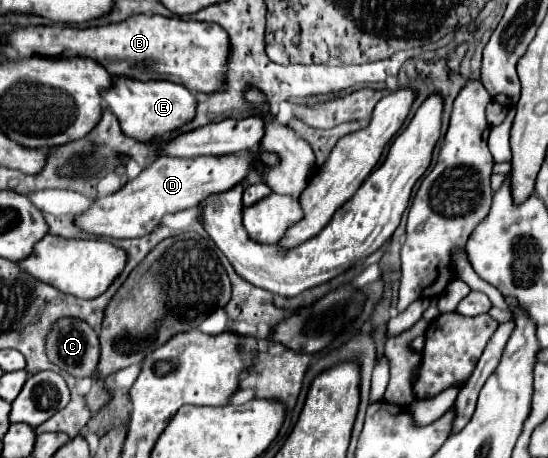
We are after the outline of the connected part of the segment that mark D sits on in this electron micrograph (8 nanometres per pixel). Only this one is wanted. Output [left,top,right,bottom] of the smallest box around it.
[77,151,279,239]

